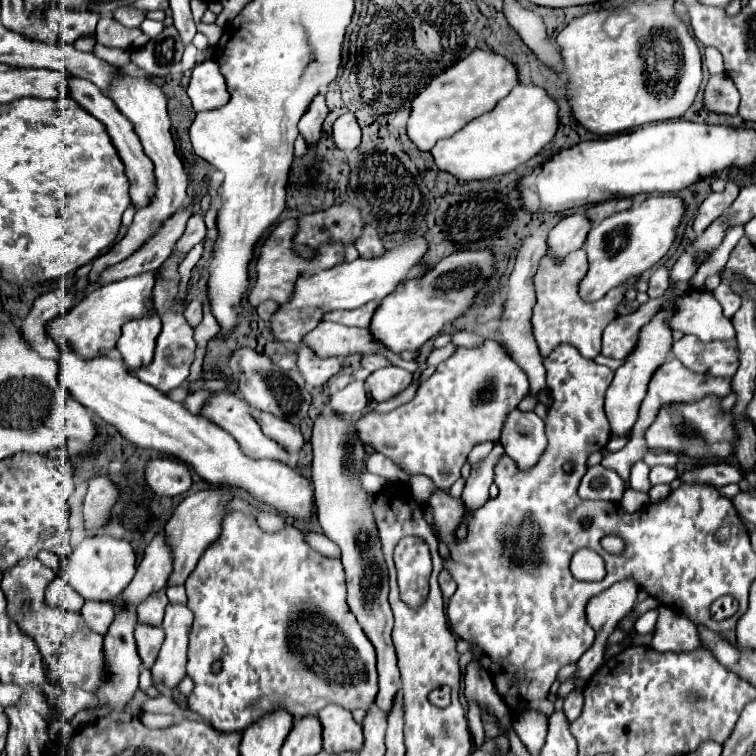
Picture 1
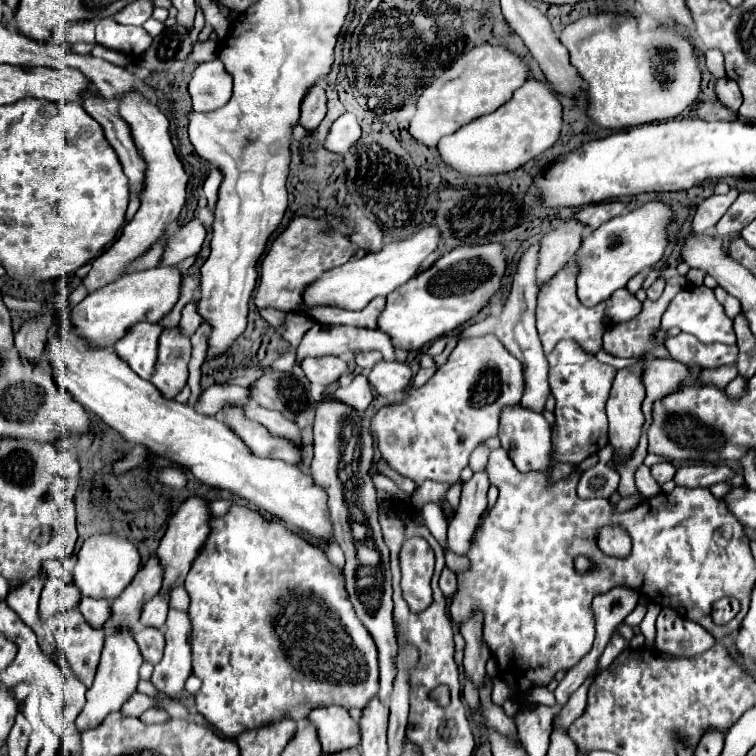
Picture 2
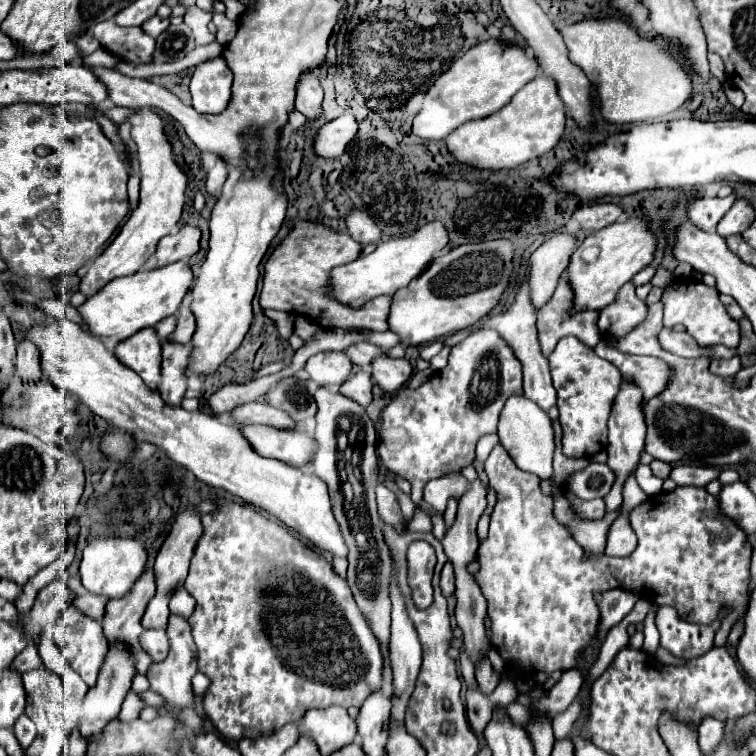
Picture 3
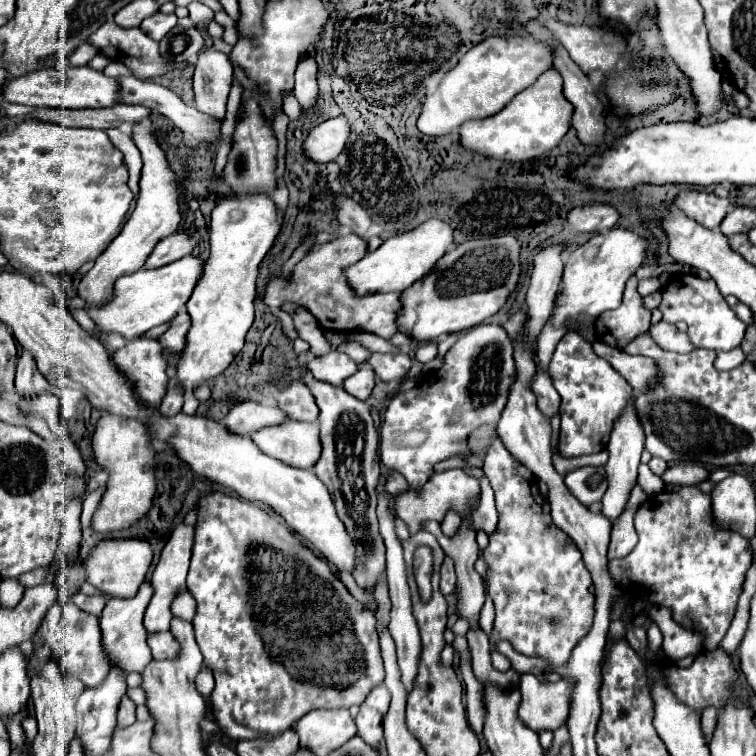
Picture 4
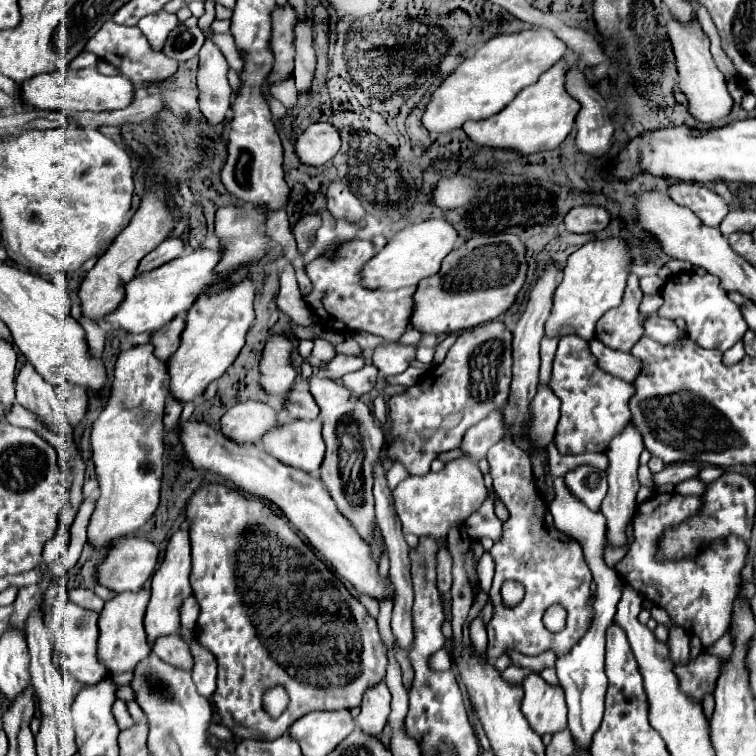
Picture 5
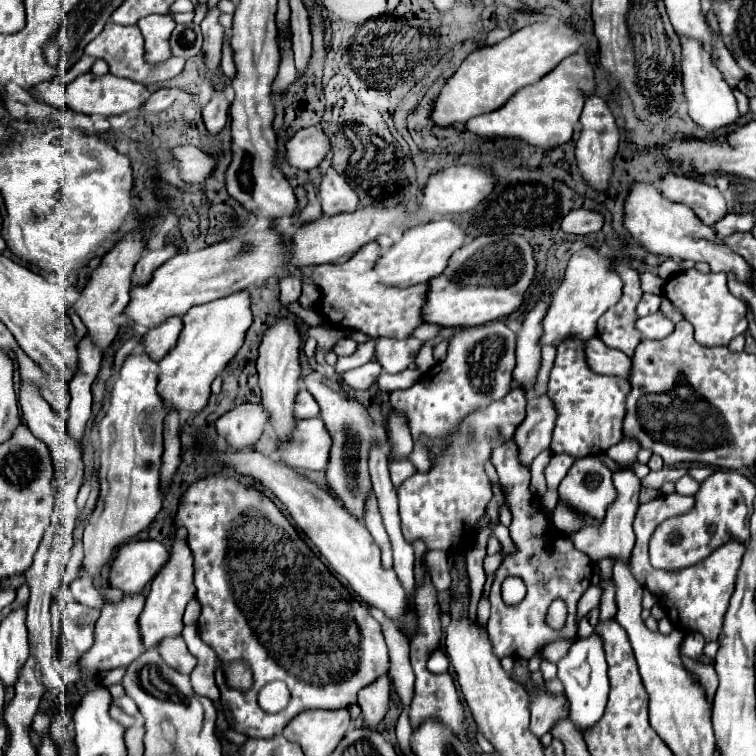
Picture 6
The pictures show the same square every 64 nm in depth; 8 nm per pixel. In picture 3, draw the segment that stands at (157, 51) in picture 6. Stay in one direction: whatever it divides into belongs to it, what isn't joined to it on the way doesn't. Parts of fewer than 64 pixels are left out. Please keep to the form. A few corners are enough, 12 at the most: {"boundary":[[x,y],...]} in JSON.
{"boundary":[[152,16],[142,30],[158,38],[170,26],[170,18]]}

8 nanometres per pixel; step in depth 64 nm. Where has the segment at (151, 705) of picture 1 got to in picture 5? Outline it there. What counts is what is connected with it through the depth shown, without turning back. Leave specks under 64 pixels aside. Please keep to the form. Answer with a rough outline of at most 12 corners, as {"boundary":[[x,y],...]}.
{"boundary":[[116,700],[112,712],[120,728],[134,724],[126,702]]}

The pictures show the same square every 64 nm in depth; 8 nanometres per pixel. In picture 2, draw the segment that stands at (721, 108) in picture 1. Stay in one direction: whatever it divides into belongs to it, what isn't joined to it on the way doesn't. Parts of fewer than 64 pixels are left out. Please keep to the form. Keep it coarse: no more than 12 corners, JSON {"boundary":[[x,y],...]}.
{"boundary":[[730,78],[716,82],[714,90],[724,106],[738,112],[742,94]]}

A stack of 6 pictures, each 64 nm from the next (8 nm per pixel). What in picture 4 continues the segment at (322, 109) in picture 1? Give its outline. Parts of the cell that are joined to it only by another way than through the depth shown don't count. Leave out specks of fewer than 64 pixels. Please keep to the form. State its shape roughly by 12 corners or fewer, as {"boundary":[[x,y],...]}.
{"boundary":[[300,58],[294,94],[302,108],[318,98],[316,60]]}

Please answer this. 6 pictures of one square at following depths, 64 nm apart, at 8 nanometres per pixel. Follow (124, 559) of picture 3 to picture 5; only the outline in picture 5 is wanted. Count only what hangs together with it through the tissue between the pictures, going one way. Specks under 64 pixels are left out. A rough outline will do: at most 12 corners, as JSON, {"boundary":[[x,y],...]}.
{"boundary":[[126,536],[108,548],[98,582],[114,592],[138,592],[160,550]]}

